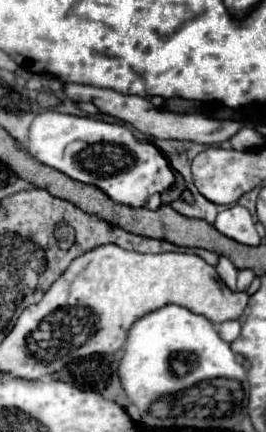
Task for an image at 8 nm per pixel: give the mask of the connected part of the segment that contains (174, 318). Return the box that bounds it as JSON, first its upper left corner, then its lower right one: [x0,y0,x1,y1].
[118,305,246,415]

